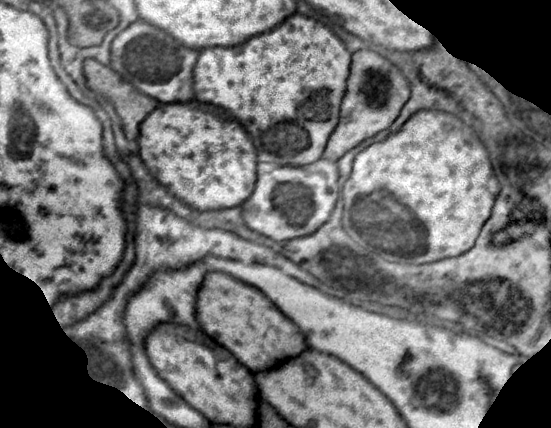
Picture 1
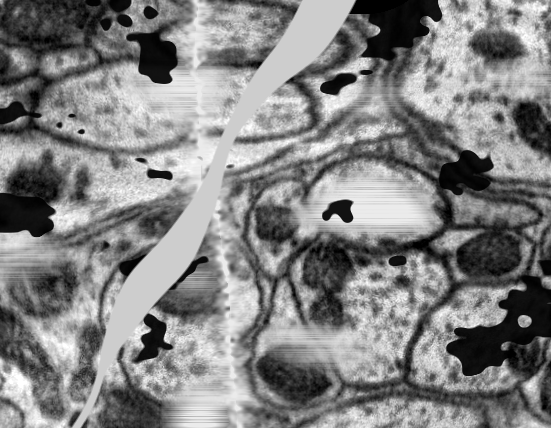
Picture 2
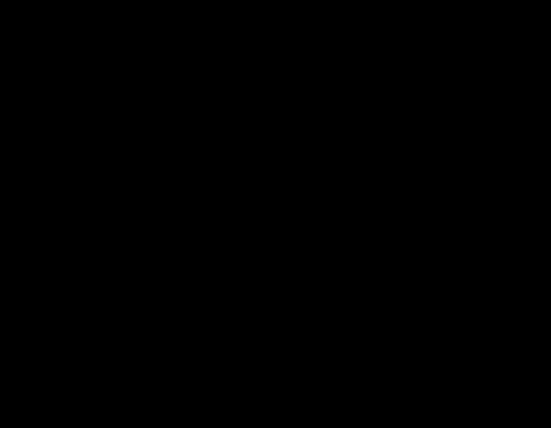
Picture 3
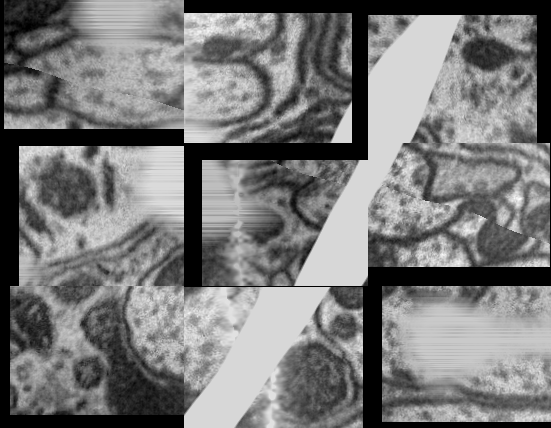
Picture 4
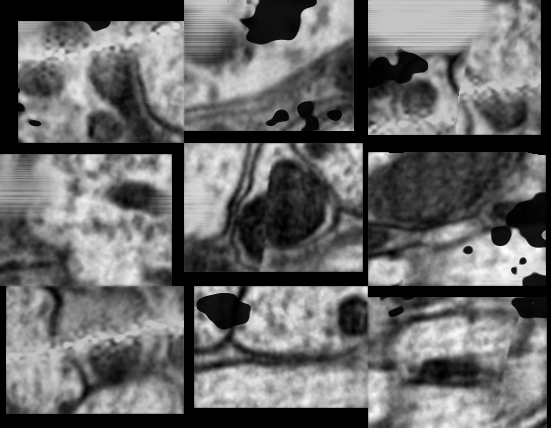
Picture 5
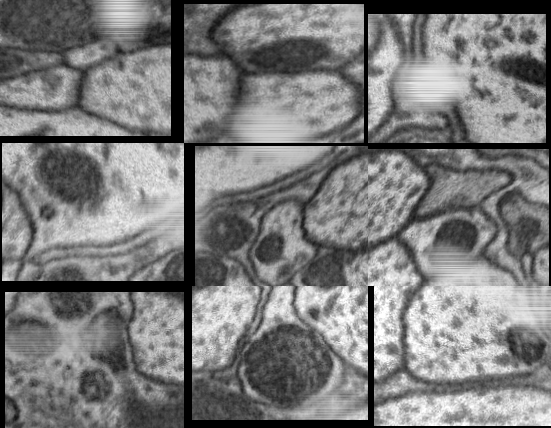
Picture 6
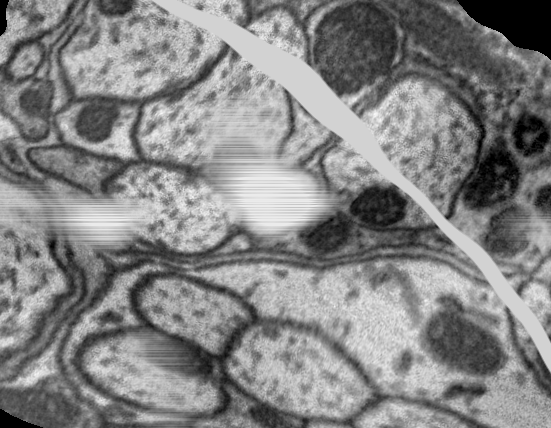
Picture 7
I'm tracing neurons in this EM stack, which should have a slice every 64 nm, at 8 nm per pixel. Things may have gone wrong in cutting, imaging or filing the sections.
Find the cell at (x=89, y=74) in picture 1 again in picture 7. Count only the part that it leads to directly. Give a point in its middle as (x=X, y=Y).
(x=88, y=172)

